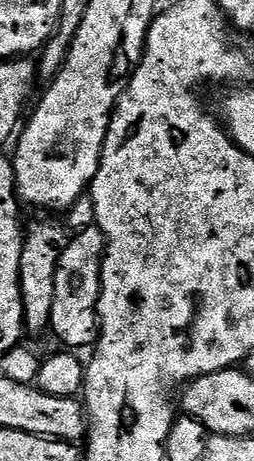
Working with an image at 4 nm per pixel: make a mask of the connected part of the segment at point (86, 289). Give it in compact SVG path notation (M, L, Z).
M88 225L68 238L61 257L57 261L57 277L53 285L53 313L50 334L60 339L67 349L87 347L99 341L99 294L103 288L103 256L105 240L103 230Z

